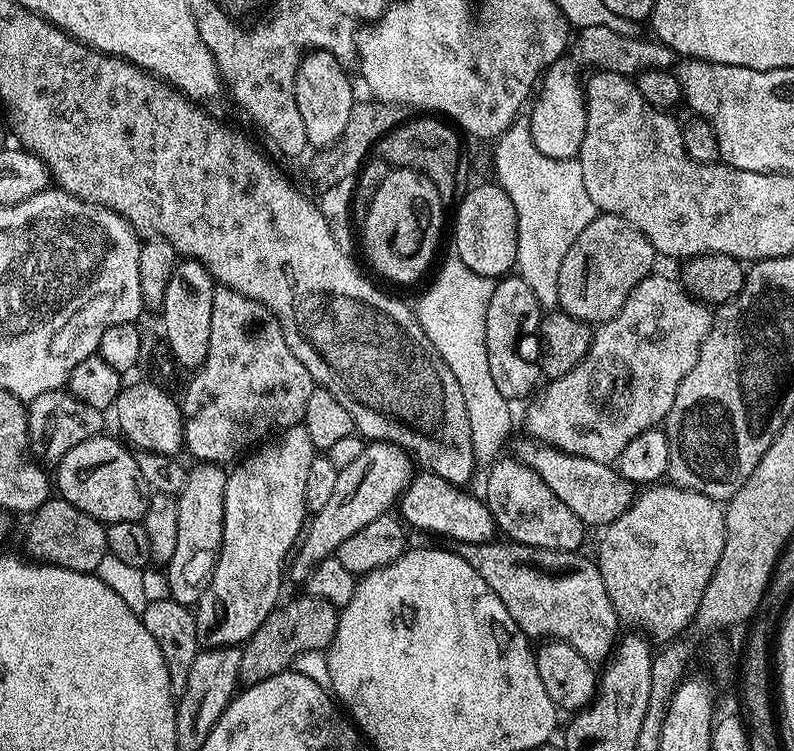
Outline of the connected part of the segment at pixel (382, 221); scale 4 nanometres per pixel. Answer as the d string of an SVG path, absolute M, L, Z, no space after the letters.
M409 168L392 170L378 185L373 200L366 204L368 213L364 216L364 256L368 264L380 276L393 280L396 284L412 284L428 268L432 255L436 252L436 243L440 240L440 227L444 224L444 208L438 190L430 178L420 176Z

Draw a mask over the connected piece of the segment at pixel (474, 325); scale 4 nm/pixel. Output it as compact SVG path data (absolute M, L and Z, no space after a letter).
M449 258L444 269L437 274L436 281L421 294L420 301L414 304L416 321L420 323L426 338L430 338L434 350L438 350L446 366L454 370L458 386L462 386L462 398L466 402L466 414L470 418L472 455L479 463L481 460L484 466L491 465L503 453L500 452L503 448L505 451L509 439L508 432L504 429L506 401L502 394L498 394L494 378L490 378L484 345L489 291L489 277L474 274L474 270L467 268L462 261Z

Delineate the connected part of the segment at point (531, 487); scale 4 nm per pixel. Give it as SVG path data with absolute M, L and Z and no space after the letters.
M515 458L504 459L497 459L487 469L488 481L484 484L484 492L482 491L482 499L487 504L492 517L495 518L497 529L503 535L505 532L508 535L505 537L509 541L525 544L531 548L545 548L559 552L577 551L581 547L579 544L583 542L584 532L586 532L586 525L580 521L578 514L574 514L574 510L570 510L570 506L566 506L566 502L562 502L562 498L558 498L558 494L554 494L554 490L550 490L550 486L530 466Z

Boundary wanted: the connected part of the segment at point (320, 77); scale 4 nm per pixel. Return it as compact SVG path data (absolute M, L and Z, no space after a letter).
M328 50L309 51L296 68L294 98L298 102L298 114L302 114L304 139L316 150L331 146L339 138L354 105L352 84L339 58L332 55L336 54Z

